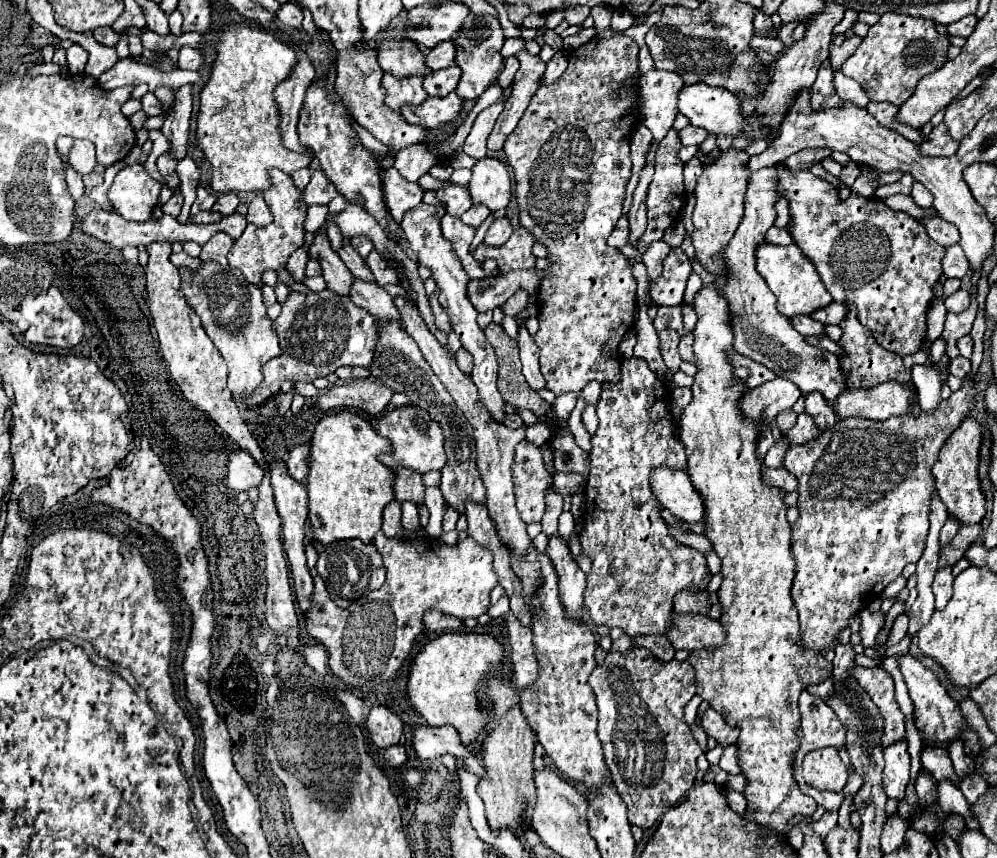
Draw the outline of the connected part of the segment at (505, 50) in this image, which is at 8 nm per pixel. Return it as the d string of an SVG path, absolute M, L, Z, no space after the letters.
M508 38L502 46L502 56L508 58L508 56L516 56L520 50L526 50L524 48L524 38Z

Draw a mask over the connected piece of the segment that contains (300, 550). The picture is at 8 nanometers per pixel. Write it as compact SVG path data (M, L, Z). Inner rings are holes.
M274 460L272 464L268 464L270 468L270 476L272 476L272 488L274 488L274 502L278 508L278 514L282 518L282 536L284 536L284 550L286 550L286 558L290 564L290 574L294 580L294 594L296 600L302 608L302 612L306 612L310 608L310 592L312 592L312 576L310 570L306 566L306 554L304 554L304 522L308 518L308 494L304 490L304 484L294 482L294 478L288 474L286 462Z

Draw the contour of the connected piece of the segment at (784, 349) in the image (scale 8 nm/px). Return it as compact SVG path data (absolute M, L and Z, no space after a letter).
M762 168L750 176L748 192L746 192L746 212L744 218L728 242L724 260L728 264L728 282L722 294L730 302L732 326L734 326L734 350L742 356L748 356L770 370L780 378L792 380L802 394L818 390L826 402L834 402L840 392L844 392L844 370L840 370L840 358L828 350L812 346L798 330L794 330L790 318L784 318L776 310L776 298L768 290L764 278L756 272L756 246L764 242L766 230L776 220L774 202L776 194L776 172L772 168Z

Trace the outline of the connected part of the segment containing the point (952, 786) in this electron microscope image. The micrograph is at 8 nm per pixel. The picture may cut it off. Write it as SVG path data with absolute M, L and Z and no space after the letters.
M944 778L938 782L938 804L946 814L950 814L950 812L962 814L964 820L968 822L969 829L980 831L978 822L968 816L968 802L954 780Z

